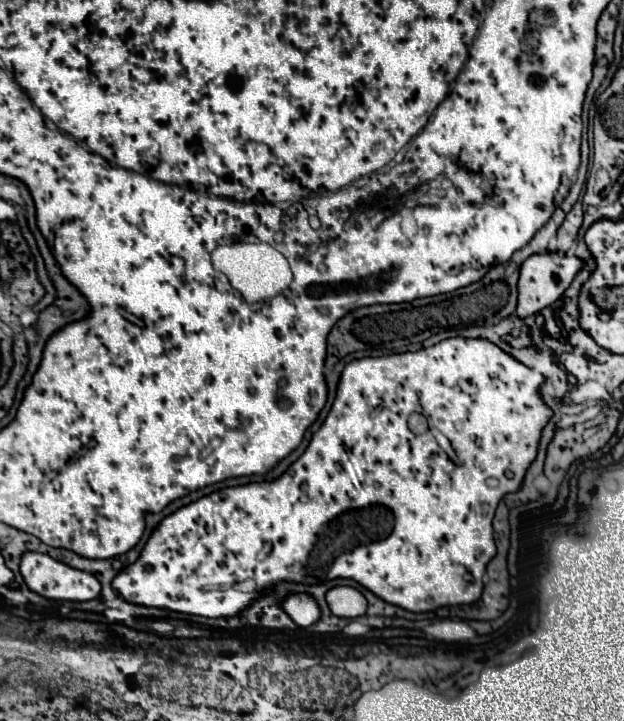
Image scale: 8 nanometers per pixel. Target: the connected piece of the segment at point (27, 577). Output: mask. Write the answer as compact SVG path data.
M24 552L20 558L20 574L26 582L26 586L50 600L72 600L72 602L86 602L86 600L94 600L100 596L100 582L96 580L94 574L70 568L54 558L50 558L48 554L40 554L40 552Z

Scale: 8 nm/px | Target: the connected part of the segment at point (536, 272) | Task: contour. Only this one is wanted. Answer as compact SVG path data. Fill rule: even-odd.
M544 252L544 254L530 256L520 268L520 284L518 284L520 300L518 300L516 314L520 318L526 318L532 314L538 314L546 306L554 304L566 292L566 288L570 286L570 282L582 268L584 268L584 260L578 256L564 256L564 254L556 254L556 252Z

